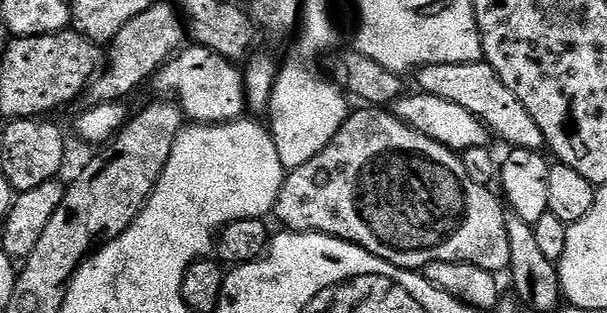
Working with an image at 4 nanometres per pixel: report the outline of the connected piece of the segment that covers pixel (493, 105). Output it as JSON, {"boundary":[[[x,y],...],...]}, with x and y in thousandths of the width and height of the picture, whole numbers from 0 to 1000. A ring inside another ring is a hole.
{"boundary":[[[776,195],[774,201],[715,201],[699,208],[684,224],[684,281],[695,297],[722,304],[722,316],[735,316],[741,329],[755,329],[755,342],[768,342],[774,367],[781,367],[791,390],[804,403],[812,428],[817,425],[837,460],[837,470],[853,476],[881,476],[885,482],[898,473],[893,406],[880,387],[873,355],[860,342],[853,304],[820,252],[814,214],[807,214],[802,195]]]}

